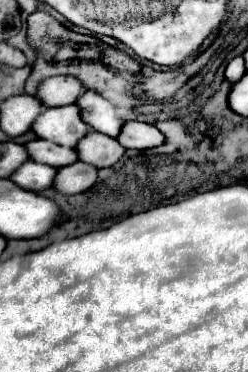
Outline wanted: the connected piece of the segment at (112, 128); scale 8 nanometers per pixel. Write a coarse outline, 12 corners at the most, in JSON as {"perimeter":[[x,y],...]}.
{"perimeter":[[95,91],[79,95],[81,119],[109,137],[119,135],[123,121],[111,101]]}

